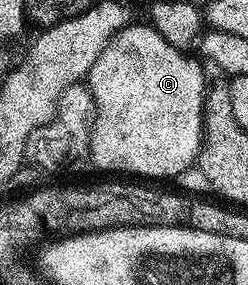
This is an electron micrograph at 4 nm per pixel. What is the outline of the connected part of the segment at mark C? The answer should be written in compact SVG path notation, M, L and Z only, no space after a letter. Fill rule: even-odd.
M133 21L127 27L121 29L117 35L112 36L112 40L98 53L98 59L88 71L86 76L86 86L92 95L92 105L94 108L94 118L92 129L88 136L88 149L90 160L100 171L125 171L125 176L145 175L145 180L160 181L156 179L172 179L175 175L180 175L188 166L195 164L200 158L200 149L204 145L204 96L206 94L206 82L204 83L204 71L200 68L201 60L187 59L185 52L181 48L170 45L161 35L154 30L147 22L139 23Z

